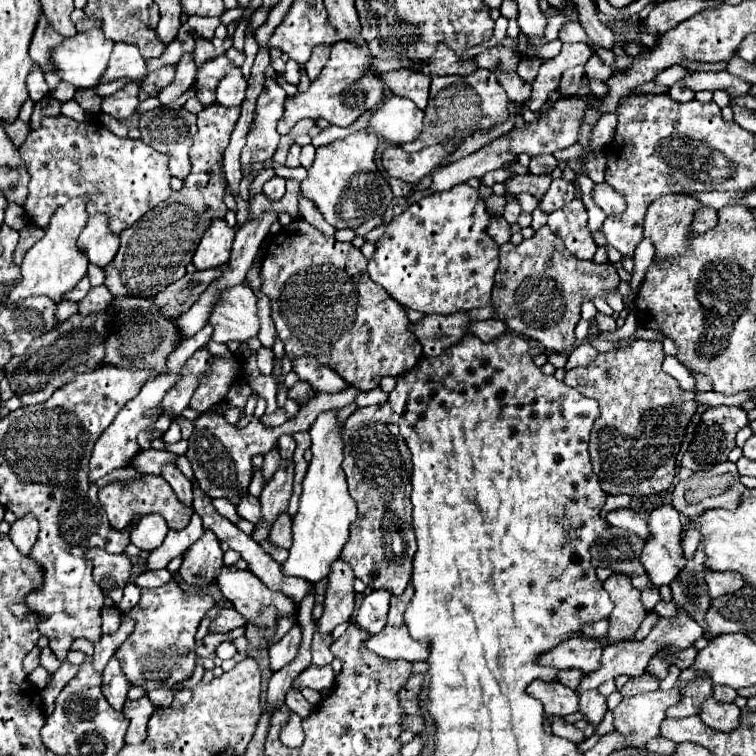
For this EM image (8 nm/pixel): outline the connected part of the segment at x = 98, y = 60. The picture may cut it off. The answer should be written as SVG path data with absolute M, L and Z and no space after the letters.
M102 28L78 32L52 48L52 66L56 66L64 82L76 88L92 88L98 86L108 66L112 46L114 44L106 40Z

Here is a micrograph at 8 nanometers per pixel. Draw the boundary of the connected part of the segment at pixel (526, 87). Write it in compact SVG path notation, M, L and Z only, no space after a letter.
M494 68L492 70L498 78L498 82L502 84L502 88L506 90L510 102L520 102L524 104L528 98L530 98L530 92L532 92L532 86L528 82L524 82L516 72L502 72L500 68Z

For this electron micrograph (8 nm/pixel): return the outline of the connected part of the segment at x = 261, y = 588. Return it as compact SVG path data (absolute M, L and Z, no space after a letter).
M224 566L218 574L216 584L220 586L224 598L230 600L246 618L246 624L256 622L256 626L260 626L258 614L264 606L276 606L278 618L292 618L298 612L298 606L292 606L292 598L284 598L284 594L272 592L248 570L234 570L230 566Z

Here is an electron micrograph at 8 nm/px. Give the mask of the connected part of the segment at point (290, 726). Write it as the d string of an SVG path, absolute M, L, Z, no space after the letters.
M296 714L290 716L288 724L284 726L284 730L282 730L282 734L280 734L280 740L282 740L282 744L286 744L288 748L300 748L300 746L302 746L302 742L304 742L302 720L300 720Z

